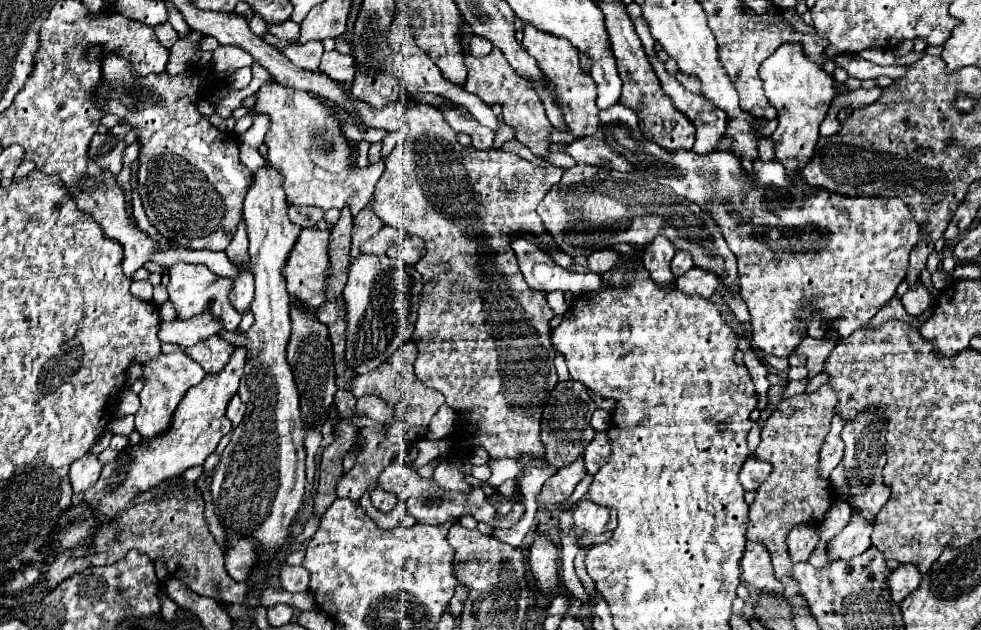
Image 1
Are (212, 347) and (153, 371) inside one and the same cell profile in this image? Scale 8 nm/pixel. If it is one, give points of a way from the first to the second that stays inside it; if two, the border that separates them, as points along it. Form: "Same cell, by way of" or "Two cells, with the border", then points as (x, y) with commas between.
Two cells, with the border (184, 350), (197, 364), (203, 367), (206, 374)

